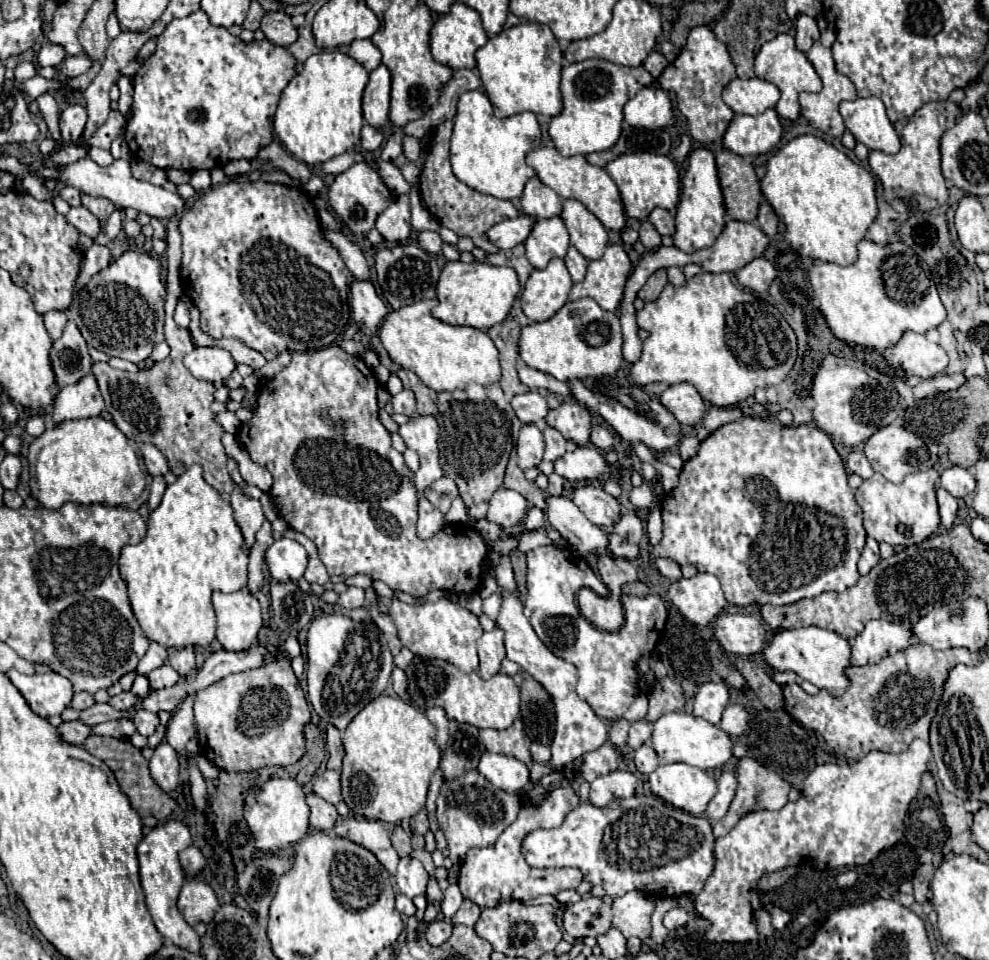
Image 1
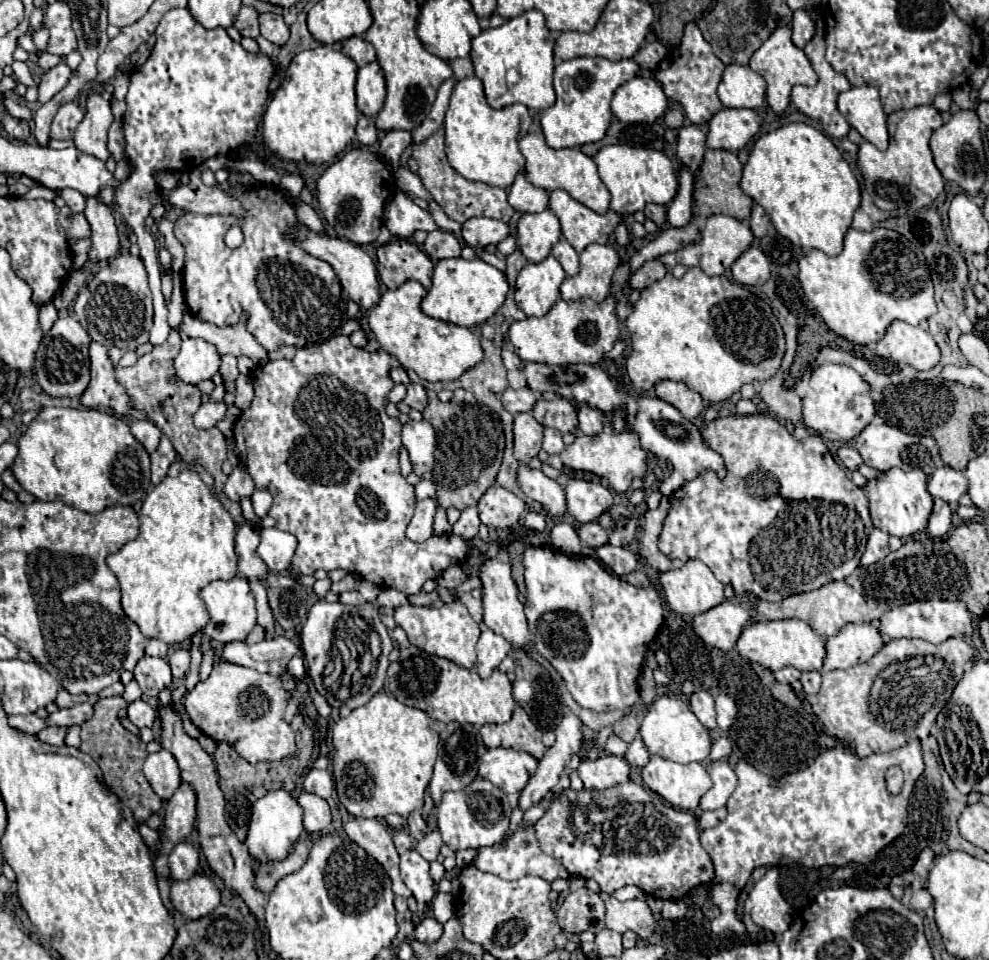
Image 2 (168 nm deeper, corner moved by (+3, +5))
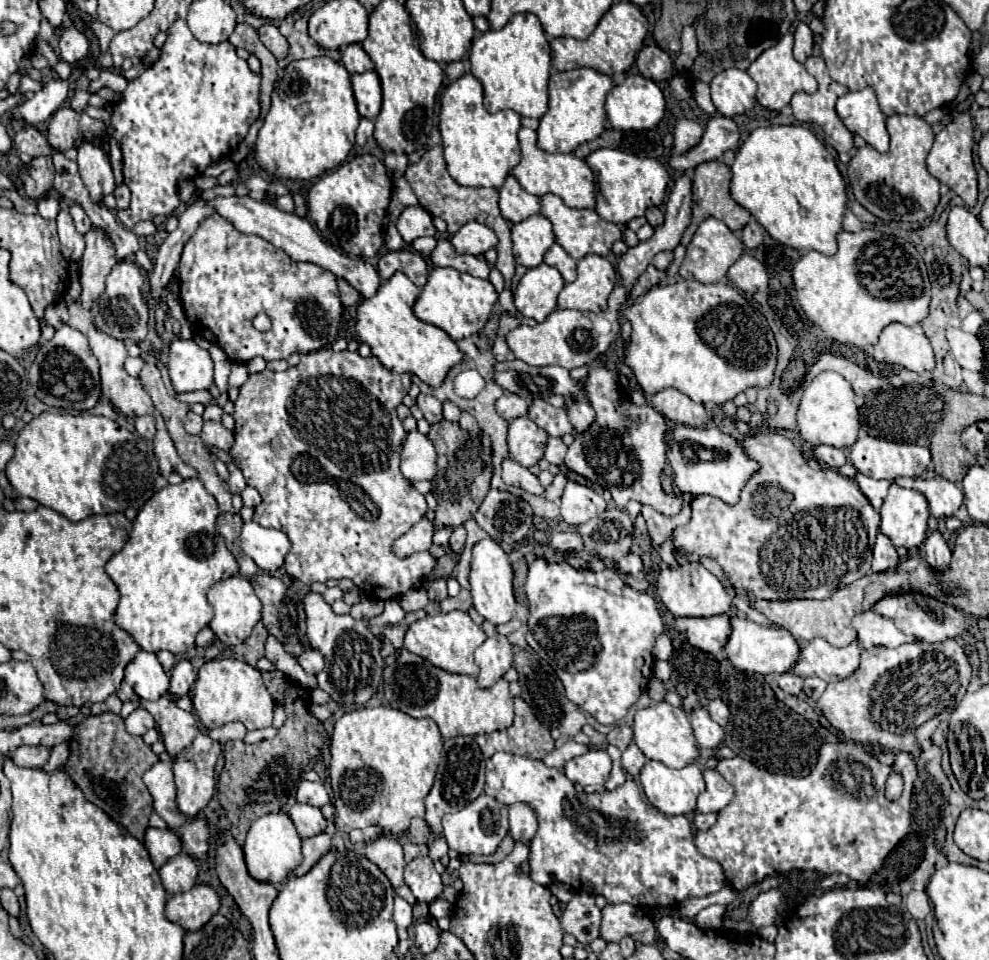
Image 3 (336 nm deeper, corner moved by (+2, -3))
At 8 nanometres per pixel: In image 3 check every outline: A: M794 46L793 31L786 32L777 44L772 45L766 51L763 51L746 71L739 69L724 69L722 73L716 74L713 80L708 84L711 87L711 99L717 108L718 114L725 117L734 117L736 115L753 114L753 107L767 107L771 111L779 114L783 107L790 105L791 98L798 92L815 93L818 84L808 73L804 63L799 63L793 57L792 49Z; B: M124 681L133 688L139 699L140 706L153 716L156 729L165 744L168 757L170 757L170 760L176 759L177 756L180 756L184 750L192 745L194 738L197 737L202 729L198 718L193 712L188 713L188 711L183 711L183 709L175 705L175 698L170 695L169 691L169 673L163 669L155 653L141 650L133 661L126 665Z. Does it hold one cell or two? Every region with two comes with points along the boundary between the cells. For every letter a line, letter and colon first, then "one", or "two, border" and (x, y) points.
A: two, border (747, 70), (746, 72), (756, 84), (755, 98), (757, 106)
B: two, border (169, 694), (163, 694), (155, 700), (139, 699)

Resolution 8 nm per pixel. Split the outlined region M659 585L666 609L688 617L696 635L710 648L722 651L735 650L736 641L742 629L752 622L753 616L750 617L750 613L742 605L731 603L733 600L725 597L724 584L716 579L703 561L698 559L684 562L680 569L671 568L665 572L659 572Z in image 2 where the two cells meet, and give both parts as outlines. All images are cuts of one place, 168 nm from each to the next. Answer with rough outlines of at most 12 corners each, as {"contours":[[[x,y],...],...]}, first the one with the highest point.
{"contours":[[[703,561],[659,572],[664,605],[683,617],[724,603]],[[727,599],[689,617],[710,648],[735,650],[752,622],[742,605]]]}

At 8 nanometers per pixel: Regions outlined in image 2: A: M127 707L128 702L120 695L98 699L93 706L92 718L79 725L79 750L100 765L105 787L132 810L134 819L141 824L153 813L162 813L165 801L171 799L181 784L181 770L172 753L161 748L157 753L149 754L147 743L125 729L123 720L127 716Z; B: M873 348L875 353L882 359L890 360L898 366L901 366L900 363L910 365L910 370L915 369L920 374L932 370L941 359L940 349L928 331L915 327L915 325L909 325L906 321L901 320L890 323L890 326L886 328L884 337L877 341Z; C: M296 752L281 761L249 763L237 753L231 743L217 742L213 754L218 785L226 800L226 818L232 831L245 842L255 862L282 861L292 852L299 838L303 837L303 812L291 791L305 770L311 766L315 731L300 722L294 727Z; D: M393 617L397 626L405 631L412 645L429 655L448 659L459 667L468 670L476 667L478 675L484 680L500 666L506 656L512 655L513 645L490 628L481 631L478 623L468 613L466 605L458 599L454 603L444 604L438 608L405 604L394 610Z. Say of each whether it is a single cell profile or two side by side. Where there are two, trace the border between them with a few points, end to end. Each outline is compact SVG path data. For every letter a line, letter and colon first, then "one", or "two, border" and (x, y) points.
A: two, border (148, 753), (142, 765), (142, 772), (153, 792), (164, 802)
B: one
C: two, border (290, 792), (281, 788), (271, 790), (264, 794), (250, 808), (245, 841)
D: two, border (481, 631), (474, 646), (476, 666)

